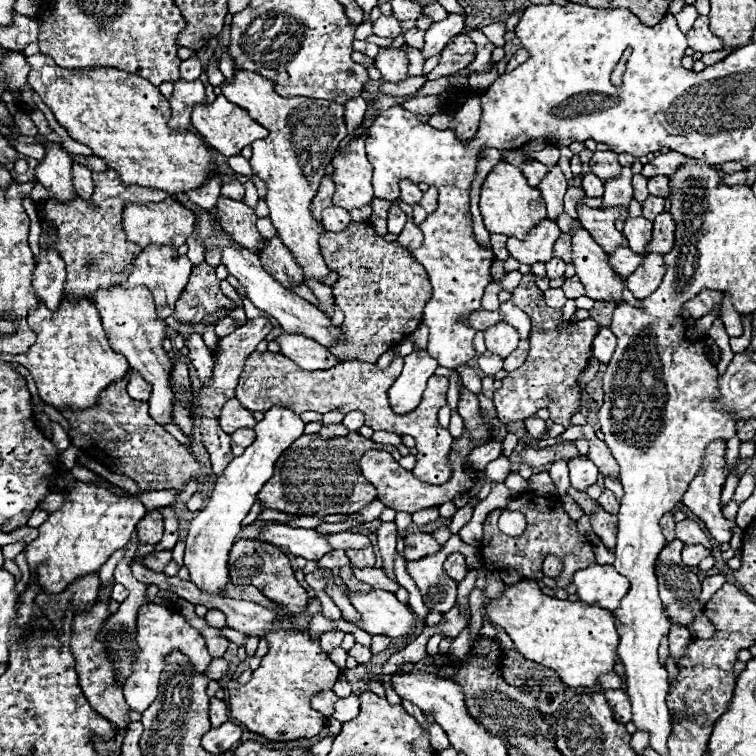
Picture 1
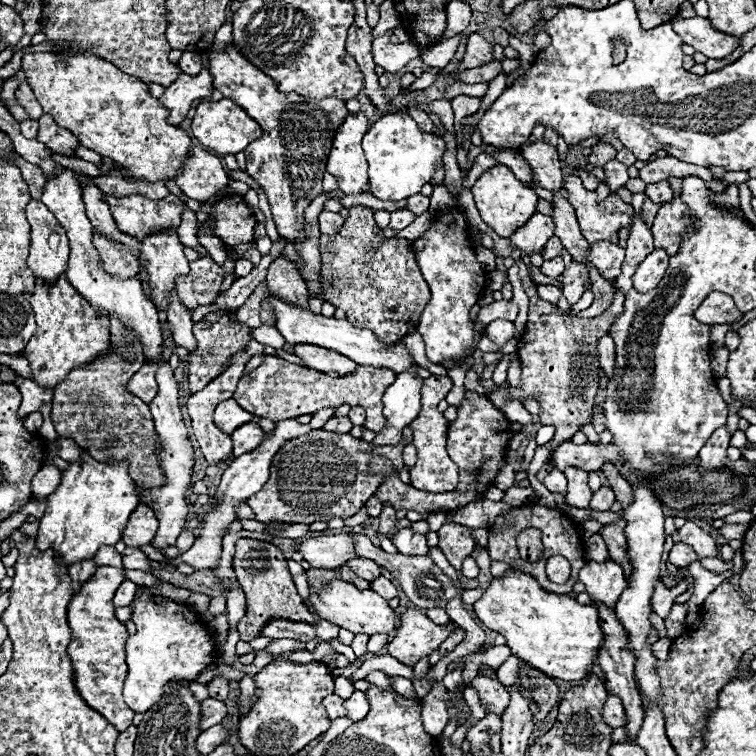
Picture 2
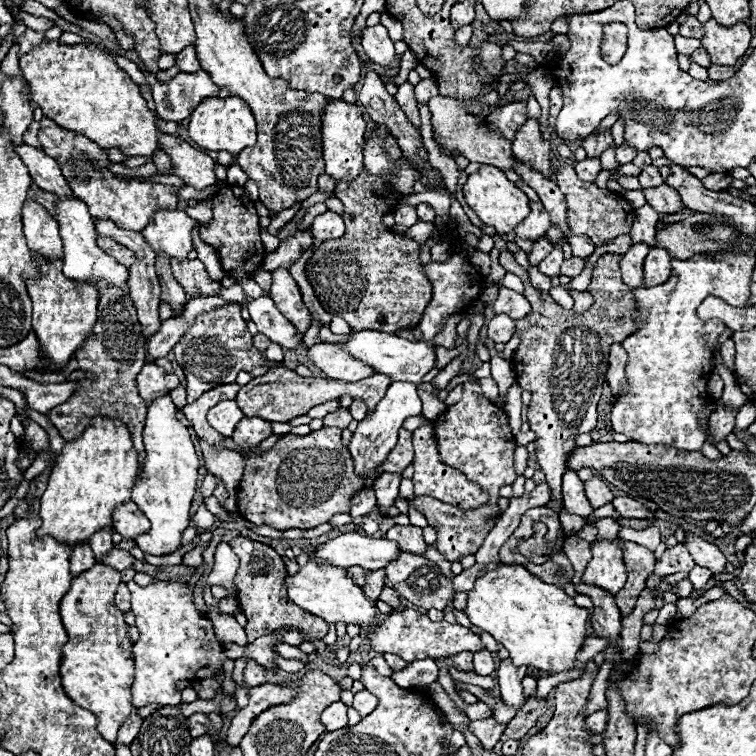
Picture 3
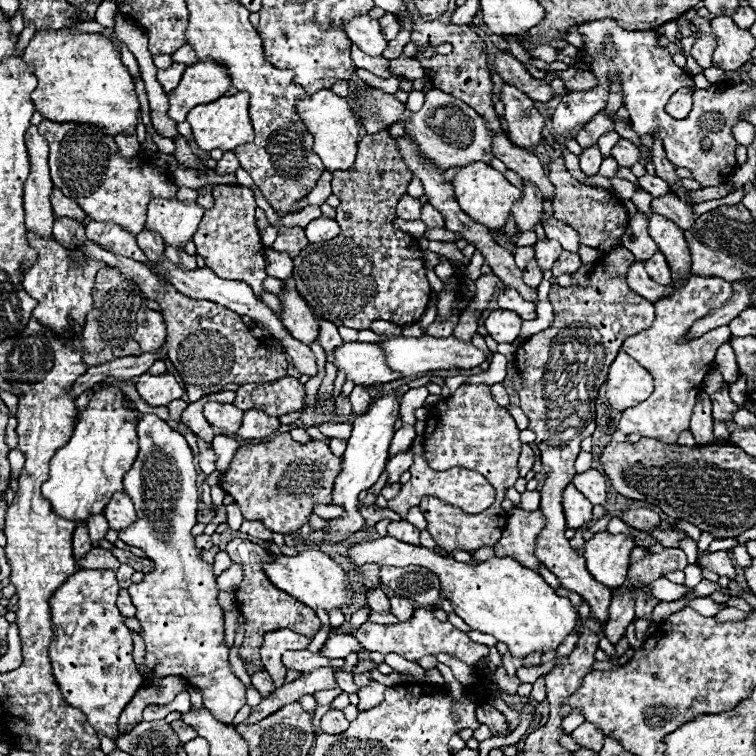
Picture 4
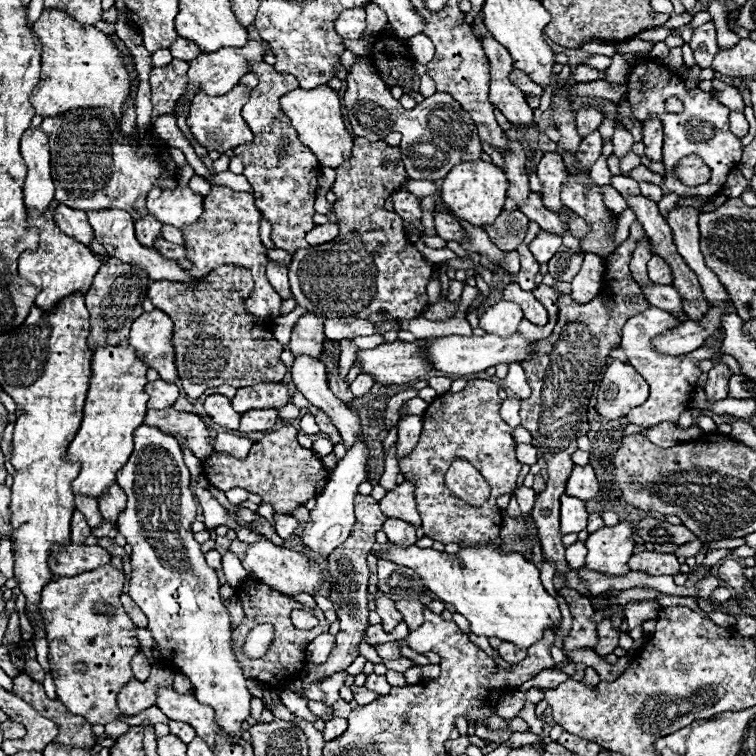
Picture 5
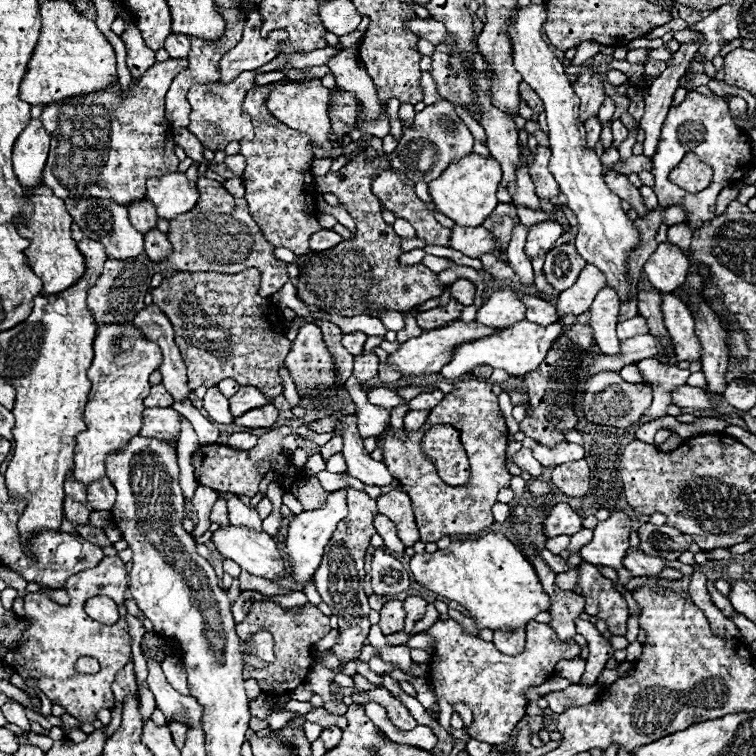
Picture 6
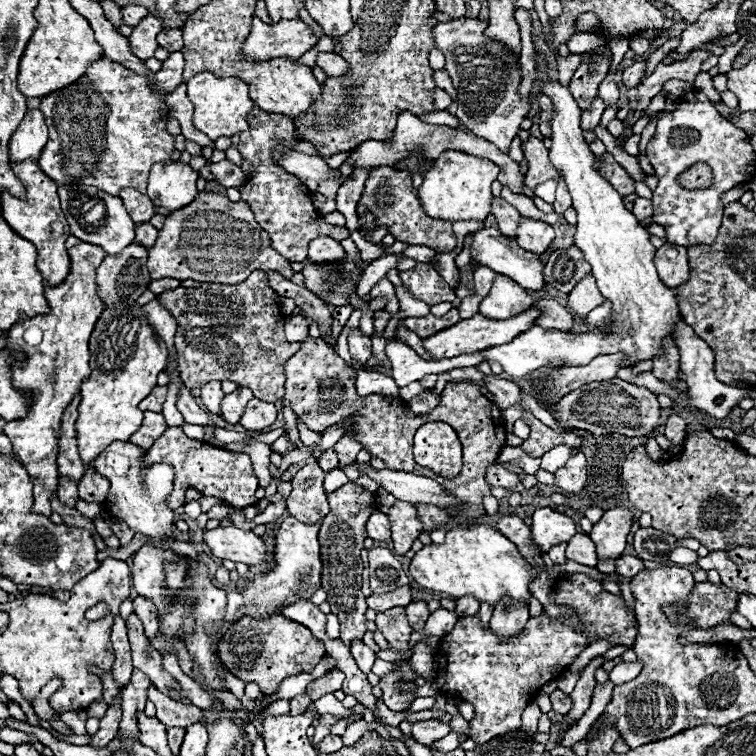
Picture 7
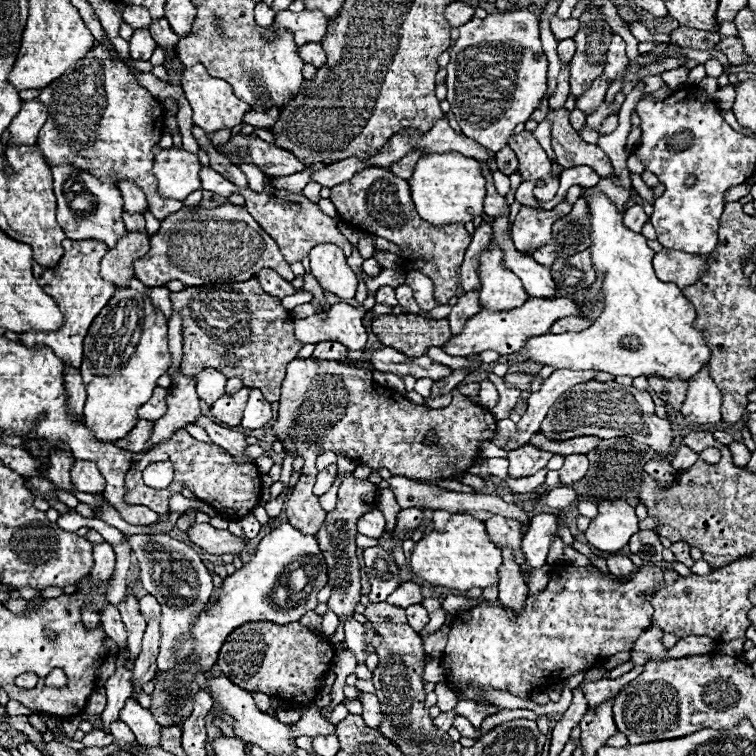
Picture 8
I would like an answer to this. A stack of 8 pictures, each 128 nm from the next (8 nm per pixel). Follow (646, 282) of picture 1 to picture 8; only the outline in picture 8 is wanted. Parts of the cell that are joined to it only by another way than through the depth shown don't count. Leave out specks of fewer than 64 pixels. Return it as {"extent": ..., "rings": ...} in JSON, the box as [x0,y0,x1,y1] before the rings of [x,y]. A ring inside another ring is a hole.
{"extent":[654,250,706,288],"rings":[[[660,250],[654,256],[654,270],[662,282],[674,282],[680,288],[686,288],[702,276],[706,258],[682,250]]]}

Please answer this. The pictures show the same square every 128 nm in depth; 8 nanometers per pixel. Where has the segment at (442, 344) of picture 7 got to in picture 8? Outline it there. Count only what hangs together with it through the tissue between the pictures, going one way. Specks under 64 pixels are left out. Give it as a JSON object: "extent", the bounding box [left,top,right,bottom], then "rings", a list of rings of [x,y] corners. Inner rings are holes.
{"extent":[442,298,582,356],"rings":[[[528,298],[524,306],[508,310],[508,312],[492,312],[492,310],[480,310],[474,314],[462,328],[460,334],[454,334],[442,350],[450,356],[472,356],[484,350],[496,350],[498,354],[514,354],[518,352],[528,338],[540,336],[544,332],[550,332],[550,326],[554,320],[564,316],[582,316],[576,302],[572,298]]]}

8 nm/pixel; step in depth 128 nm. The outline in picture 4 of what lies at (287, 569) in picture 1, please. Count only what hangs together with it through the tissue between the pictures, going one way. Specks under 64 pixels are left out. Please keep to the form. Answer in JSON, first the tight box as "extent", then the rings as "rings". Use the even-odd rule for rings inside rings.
{"extent":[226,538,320,668],"rings":[[[234,538],[228,542],[226,552],[230,554],[230,558],[242,566],[244,570],[244,580],[242,584],[236,588],[236,604],[240,608],[240,612],[246,618],[246,634],[244,634],[244,644],[240,648],[240,658],[246,662],[250,660],[252,664],[248,664],[248,668],[258,668],[262,666],[258,650],[262,646],[262,636],[266,632],[272,630],[280,630],[280,628],[290,628],[306,638],[314,638],[314,634],[320,630],[320,620],[316,616],[316,612],[312,608],[306,608],[302,602],[290,598],[286,592],[274,588],[274,584],[270,584],[270,580],[266,580],[266,574],[262,572],[262,562],[272,560],[272,556],[258,544],[242,540],[242,538]]]}

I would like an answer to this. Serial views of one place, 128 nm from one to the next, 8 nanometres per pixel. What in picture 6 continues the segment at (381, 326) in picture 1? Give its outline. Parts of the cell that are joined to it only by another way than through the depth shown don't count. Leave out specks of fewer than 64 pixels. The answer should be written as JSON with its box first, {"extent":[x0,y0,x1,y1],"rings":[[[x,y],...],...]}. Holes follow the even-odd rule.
{"extent":[296,150,446,316],"rings":[[[362,150],[336,174],[328,172],[324,178],[314,178],[318,192],[332,192],[340,198],[340,204],[356,222],[356,232],[352,234],[352,240],[342,240],[330,250],[296,256],[296,264],[300,268],[300,276],[296,278],[296,296],[310,308],[338,316],[378,316],[378,310],[408,312],[444,292],[446,286],[440,284],[436,272],[424,264],[400,264],[400,256],[404,254],[400,246],[402,238],[396,236],[394,228],[382,220],[382,204],[372,192],[372,180],[382,170],[392,170],[390,160],[384,154],[368,160],[366,150]]]}

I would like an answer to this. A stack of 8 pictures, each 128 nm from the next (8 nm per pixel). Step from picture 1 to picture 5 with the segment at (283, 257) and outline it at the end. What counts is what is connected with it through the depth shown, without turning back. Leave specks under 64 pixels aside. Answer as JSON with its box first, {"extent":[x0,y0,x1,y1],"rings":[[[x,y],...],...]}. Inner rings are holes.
{"extent":[290,312,324,358],"rings":[[[306,312],[304,316],[298,318],[292,330],[292,340],[290,340],[290,350],[294,356],[306,354],[320,358],[322,356],[322,344],[324,344],[324,324],[322,318],[318,318],[312,312]]]}

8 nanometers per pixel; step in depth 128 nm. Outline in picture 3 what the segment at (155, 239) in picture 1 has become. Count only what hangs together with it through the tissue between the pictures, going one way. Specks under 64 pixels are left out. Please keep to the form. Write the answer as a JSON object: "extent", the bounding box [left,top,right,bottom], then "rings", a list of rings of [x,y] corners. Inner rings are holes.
{"extent":[40,116,178,232],"rings":[[[46,116],[40,122],[40,144],[48,156],[60,162],[62,174],[66,176],[72,192],[88,204],[90,214],[96,218],[112,220],[122,230],[142,232],[156,210],[176,210],[176,204],[178,204],[176,188],[114,176],[106,168],[110,160],[104,148],[94,144],[86,136],[78,136],[66,128],[58,128],[58,124],[54,124]]]}

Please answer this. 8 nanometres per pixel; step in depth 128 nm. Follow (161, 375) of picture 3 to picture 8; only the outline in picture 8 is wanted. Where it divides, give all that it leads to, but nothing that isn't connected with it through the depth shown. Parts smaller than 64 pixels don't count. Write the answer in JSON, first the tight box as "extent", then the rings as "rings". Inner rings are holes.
{"extent":[138,386,168,420],"rings":[[[156,386],[152,398],[142,408],[138,408],[138,416],[144,420],[158,420],[160,416],[164,416],[166,414],[166,394],[168,390]]]}

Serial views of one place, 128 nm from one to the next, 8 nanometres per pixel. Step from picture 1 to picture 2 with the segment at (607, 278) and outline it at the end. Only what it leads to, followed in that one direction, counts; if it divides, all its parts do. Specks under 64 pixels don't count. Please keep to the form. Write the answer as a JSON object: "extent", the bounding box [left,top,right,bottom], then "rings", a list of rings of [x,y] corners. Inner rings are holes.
{"extent":[552,196,590,264],"rings":[[[554,196],[552,208],[554,208],[552,218],[554,218],[554,224],[556,224],[556,230],[554,230],[556,236],[562,240],[564,248],[570,252],[570,256],[576,264],[588,264],[590,244],[586,242],[586,238],[580,232],[574,208],[562,196]]]}

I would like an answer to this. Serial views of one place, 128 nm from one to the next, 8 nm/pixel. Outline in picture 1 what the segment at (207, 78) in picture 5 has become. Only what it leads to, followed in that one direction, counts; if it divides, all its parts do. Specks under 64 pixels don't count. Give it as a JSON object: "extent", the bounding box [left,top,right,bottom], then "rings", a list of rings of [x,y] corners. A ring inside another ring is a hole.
{"extent":[170,80,206,130],"rings":[[[176,80],[174,82],[174,94],[170,98],[170,108],[172,108],[172,118],[170,118],[170,128],[172,130],[186,130],[190,126],[190,114],[196,104],[204,104],[206,100],[206,88],[200,80],[186,82],[186,80]]]}

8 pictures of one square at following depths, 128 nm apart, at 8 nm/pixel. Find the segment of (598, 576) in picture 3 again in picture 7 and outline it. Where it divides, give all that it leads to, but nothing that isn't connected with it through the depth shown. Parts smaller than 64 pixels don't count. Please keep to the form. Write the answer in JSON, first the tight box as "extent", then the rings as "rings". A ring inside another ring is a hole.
{"extent":[590,508,632,560],"rings":[[[610,508],[602,520],[594,524],[590,538],[596,544],[598,560],[616,560],[626,548],[626,536],[632,526],[632,512],[628,508]]]}

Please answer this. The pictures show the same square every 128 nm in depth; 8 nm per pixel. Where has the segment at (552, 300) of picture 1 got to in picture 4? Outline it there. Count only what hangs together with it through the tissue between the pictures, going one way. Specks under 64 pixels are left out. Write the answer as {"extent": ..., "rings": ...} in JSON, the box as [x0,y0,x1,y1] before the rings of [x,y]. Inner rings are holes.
{"extent":[524,260,542,288],"rings":[[[534,260],[524,268],[524,282],[526,282],[530,288],[538,288],[538,284],[542,282],[542,270],[536,266]]]}

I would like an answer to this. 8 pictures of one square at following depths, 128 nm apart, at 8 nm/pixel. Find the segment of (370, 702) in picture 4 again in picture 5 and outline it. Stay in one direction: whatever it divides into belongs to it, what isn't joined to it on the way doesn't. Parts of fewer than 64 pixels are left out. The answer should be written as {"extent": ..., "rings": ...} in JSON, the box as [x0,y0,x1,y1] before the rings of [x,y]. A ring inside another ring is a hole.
{"extent":[364,674,390,696],"rings":[[[370,674],[366,678],[366,684],[364,684],[368,690],[374,690],[376,694],[380,696],[386,696],[386,692],[390,692],[390,684],[386,682],[386,676],[378,676],[378,674]]]}

